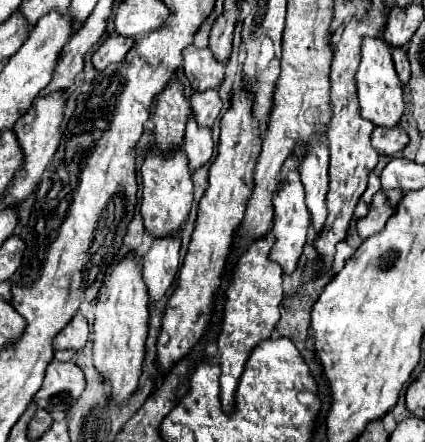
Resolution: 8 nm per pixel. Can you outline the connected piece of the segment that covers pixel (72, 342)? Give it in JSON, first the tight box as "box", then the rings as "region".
{"box":[53,312,87,350],"region":[[[77,312],[73,320],[55,336],[53,348],[55,350],[81,350],[87,344],[87,318]]]}

